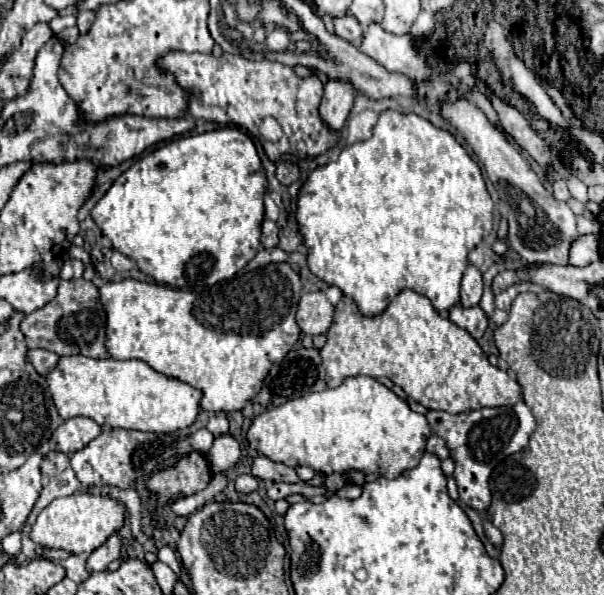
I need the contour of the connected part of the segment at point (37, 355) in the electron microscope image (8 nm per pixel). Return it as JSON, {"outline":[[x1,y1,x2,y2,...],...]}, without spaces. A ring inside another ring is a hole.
{"outline":[[30,350,28,356,30,356,30,362,34,364,34,368,42,376,46,376,48,372,52,372,56,368,58,360,60,360,60,356,54,354,54,352,50,352,50,350]]}

